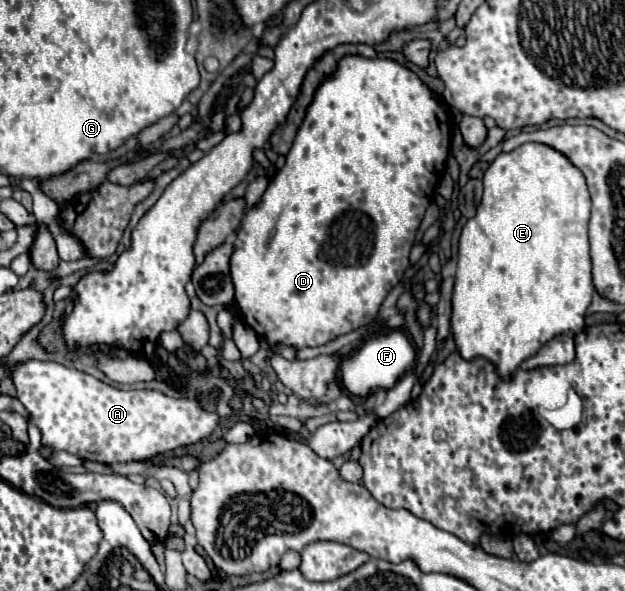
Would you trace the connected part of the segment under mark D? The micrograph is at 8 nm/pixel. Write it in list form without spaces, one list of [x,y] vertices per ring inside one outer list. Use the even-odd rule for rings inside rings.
[[[361,55],[341,57],[337,63],[337,69],[329,77],[325,77],[321,81],[321,85],[317,87],[313,101],[307,107],[305,119],[297,131],[297,137],[293,141],[293,147],[287,153],[285,165],[271,179],[261,201],[245,213],[245,219],[237,233],[235,253],[231,257],[231,277],[235,283],[235,303],[239,305],[245,323],[267,345],[285,343],[285,345],[293,345],[297,349],[325,345],[339,335],[345,335],[357,327],[367,325],[379,313],[383,299],[401,281],[403,273],[409,267],[409,251],[413,247],[417,229],[423,221],[425,209],[431,201],[439,175],[443,173],[445,161],[449,157],[449,145],[451,145],[449,113],[445,111],[443,103],[437,97],[433,97],[433,91],[417,77],[415,71],[411,71],[409,67],[405,67],[393,59],[383,59],[383,57],[373,57],[373,59],[361,57]]]

